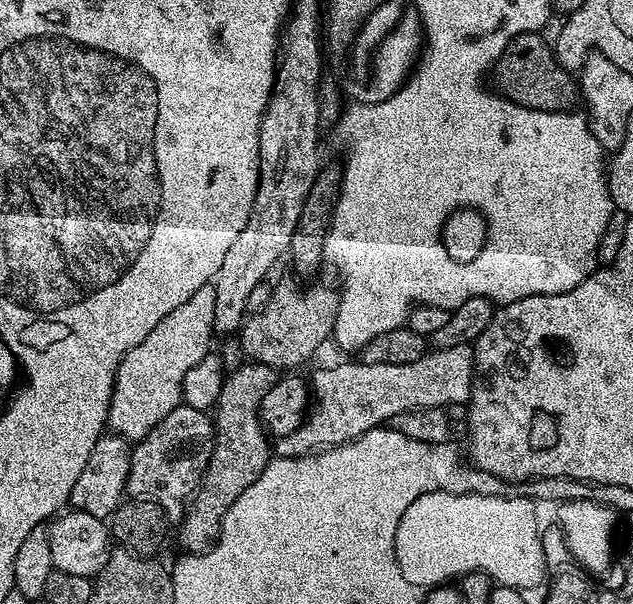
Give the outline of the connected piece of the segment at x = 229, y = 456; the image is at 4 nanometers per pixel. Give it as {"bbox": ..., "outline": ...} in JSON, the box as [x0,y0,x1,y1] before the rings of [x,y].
{"bbox":[177,361,278,553],"outline":[[[245,361],[228,372],[215,408],[213,456],[209,458],[201,484],[179,520],[181,532],[177,539],[185,546],[186,552],[204,553],[216,543],[221,536],[221,522],[227,509],[239,501],[239,493],[252,485],[269,463],[271,439],[261,424],[261,402],[267,397],[267,389],[271,389],[278,378],[274,368],[252,361]]]}

